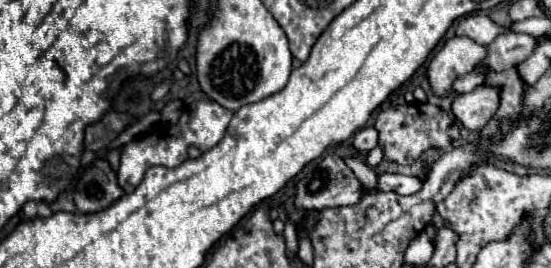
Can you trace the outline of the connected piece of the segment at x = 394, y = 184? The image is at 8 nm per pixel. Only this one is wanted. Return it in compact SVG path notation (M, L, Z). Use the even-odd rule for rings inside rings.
M380 175L378 177L378 187L380 191L394 191L398 195L414 195L422 189L424 179L420 177L406 177L406 175Z

